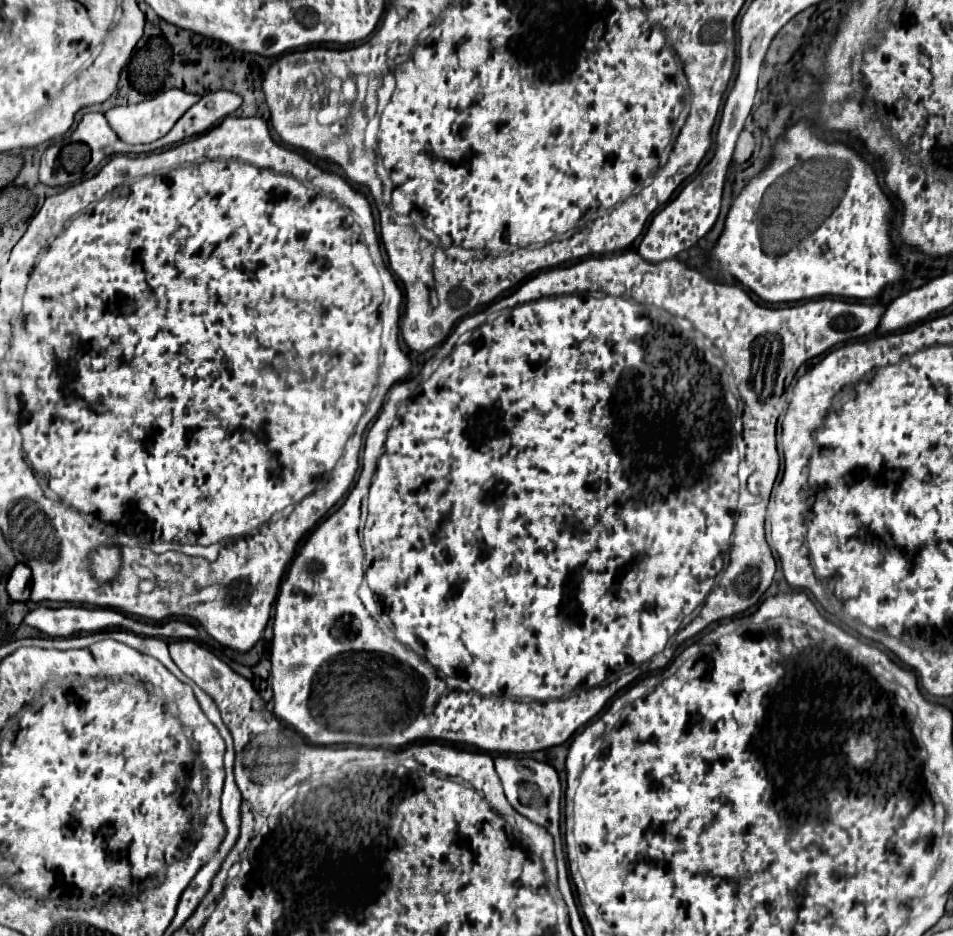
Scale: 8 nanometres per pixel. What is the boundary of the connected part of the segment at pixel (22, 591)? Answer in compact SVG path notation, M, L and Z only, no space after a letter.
M26 564L14 566L6 590L16 602L26 602L30 598L30 568L26 568Z

